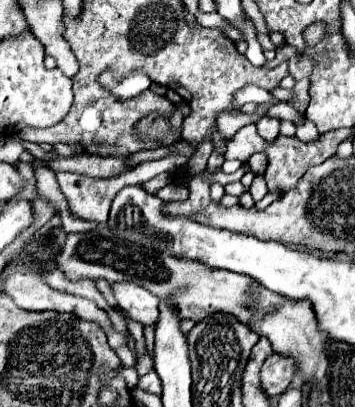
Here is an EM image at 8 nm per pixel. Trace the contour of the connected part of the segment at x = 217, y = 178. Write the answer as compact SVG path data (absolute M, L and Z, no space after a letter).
M242 167L232 174L226 174L222 172L222 170L219 170L213 175L209 175L206 171L202 173L203 178L206 179L210 184L220 183L222 186L240 181L244 175L245 170Z

